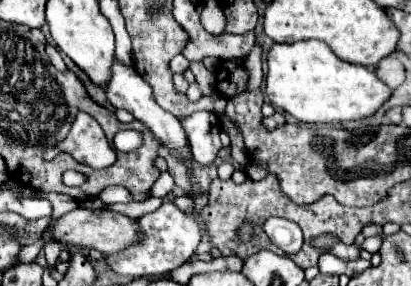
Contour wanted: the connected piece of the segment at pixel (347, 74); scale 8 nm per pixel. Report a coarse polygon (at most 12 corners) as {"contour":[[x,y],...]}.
{"contour":[[314,39],[274,43],[272,105],[302,123],[370,117],[392,91]]}

